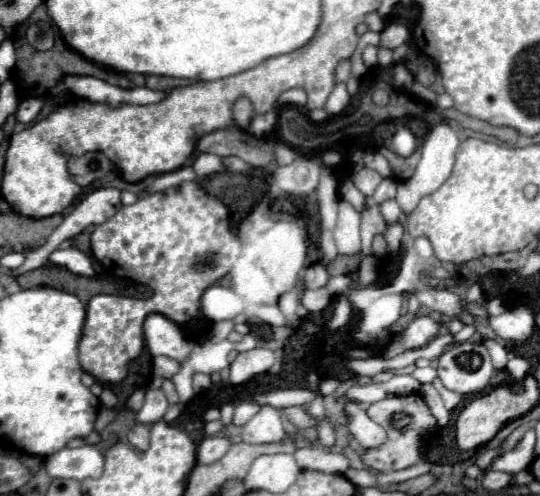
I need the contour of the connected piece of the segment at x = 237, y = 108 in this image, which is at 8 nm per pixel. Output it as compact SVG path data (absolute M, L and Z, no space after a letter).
M238 97L232 105L232 121L234 125L238 125L240 129L246 129L252 121L252 115L254 115L254 109L252 109L252 103L248 97Z

